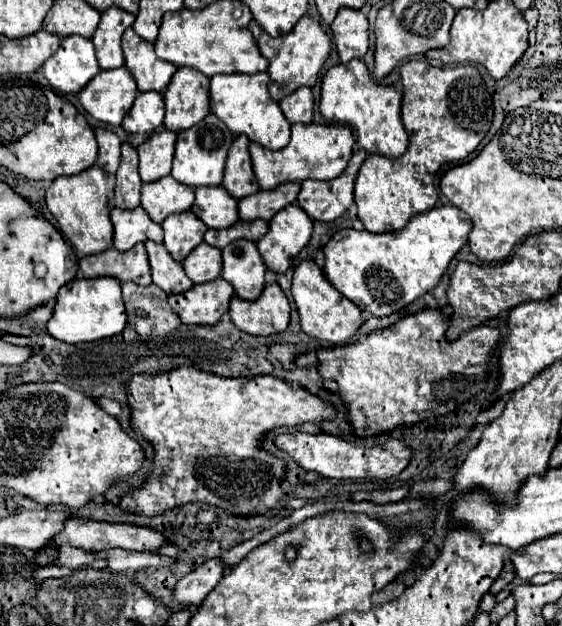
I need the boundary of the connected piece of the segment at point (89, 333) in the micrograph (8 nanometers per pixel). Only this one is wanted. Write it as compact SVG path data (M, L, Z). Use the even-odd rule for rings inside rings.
M94 278L94 280L72 280L62 286L56 296L56 308L48 320L48 334L66 344L96 342L120 334L126 326L126 312L120 294L120 282L116 278Z

